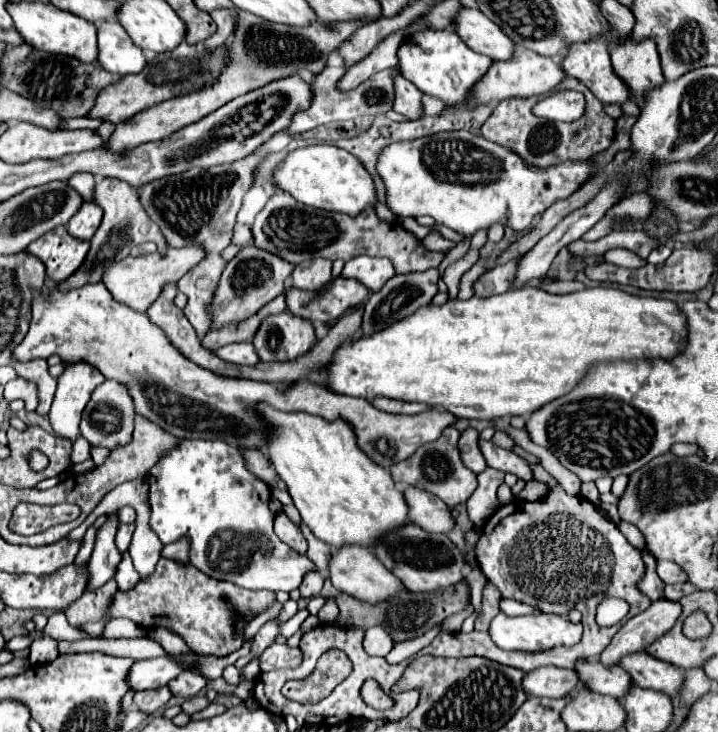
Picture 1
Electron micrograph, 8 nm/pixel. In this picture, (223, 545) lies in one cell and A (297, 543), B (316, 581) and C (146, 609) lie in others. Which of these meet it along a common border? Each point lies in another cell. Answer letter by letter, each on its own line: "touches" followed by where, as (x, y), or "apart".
A: touches (283, 540)
B: touches (305, 576)
C: touches (230, 582)

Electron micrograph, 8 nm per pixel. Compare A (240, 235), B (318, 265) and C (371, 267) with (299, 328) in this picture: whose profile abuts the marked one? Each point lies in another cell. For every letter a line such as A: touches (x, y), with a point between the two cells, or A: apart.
A: apart
B: apart
C: apart

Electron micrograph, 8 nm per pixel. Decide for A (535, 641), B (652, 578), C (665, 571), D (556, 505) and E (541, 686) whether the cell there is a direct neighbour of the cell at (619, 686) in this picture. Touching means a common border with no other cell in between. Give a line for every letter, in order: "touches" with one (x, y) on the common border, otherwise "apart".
A: apart
B: apart
C: apart
D: touches (584, 658)
E: touches (577, 674)

